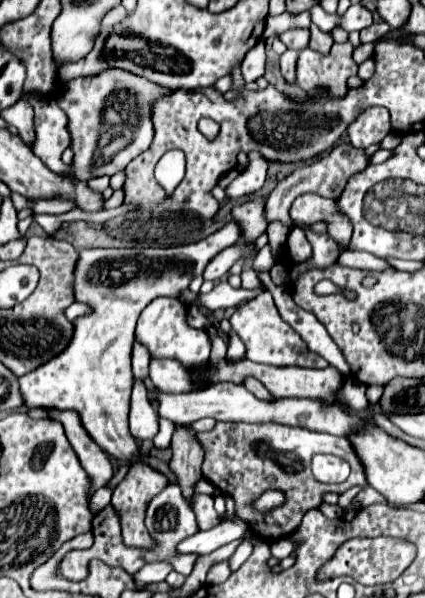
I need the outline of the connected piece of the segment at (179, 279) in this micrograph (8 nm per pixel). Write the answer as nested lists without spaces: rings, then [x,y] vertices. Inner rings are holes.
[[[231,221],[207,239],[179,247],[147,251],[81,249],[71,285],[75,291],[75,301],[85,303],[91,307],[91,311],[73,321],[73,337],[69,345],[55,355],[55,359],[49,359],[35,371],[19,377],[19,391],[27,407],[75,409],[81,415],[83,427],[105,453],[129,461],[129,471],[115,487],[111,499],[111,505],[119,515],[121,535],[127,547],[155,547],[155,539],[151,539],[147,527],[143,525],[145,509],[149,501],[169,485],[167,475],[141,459],[139,447],[129,433],[127,415],[133,389],[131,353],[137,317],[153,299],[179,297],[181,291],[189,289],[191,281],[197,275],[203,275],[207,263],[219,251],[231,247],[239,235],[241,231],[237,223]]]

